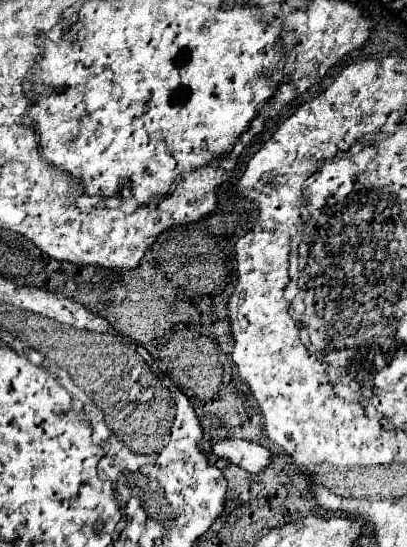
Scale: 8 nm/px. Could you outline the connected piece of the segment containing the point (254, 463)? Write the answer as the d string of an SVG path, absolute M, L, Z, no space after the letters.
M220 439L212 443L212 453L216 457L224 457L230 463L250 471L260 473L270 463L270 451L262 445L244 441L244 439Z

